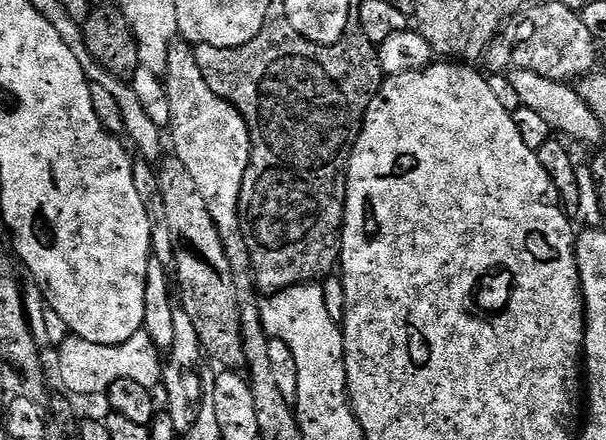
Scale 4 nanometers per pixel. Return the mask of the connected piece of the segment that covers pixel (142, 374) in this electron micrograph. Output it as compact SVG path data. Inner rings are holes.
M138 331L121 345L93 345L81 337L68 334L63 343L58 344L59 379L63 382L62 390L75 395L102 396L113 385L113 381L138 381L140 385L155 389L163 381L164 360L159 359L161 349L149 337L149 333Z

